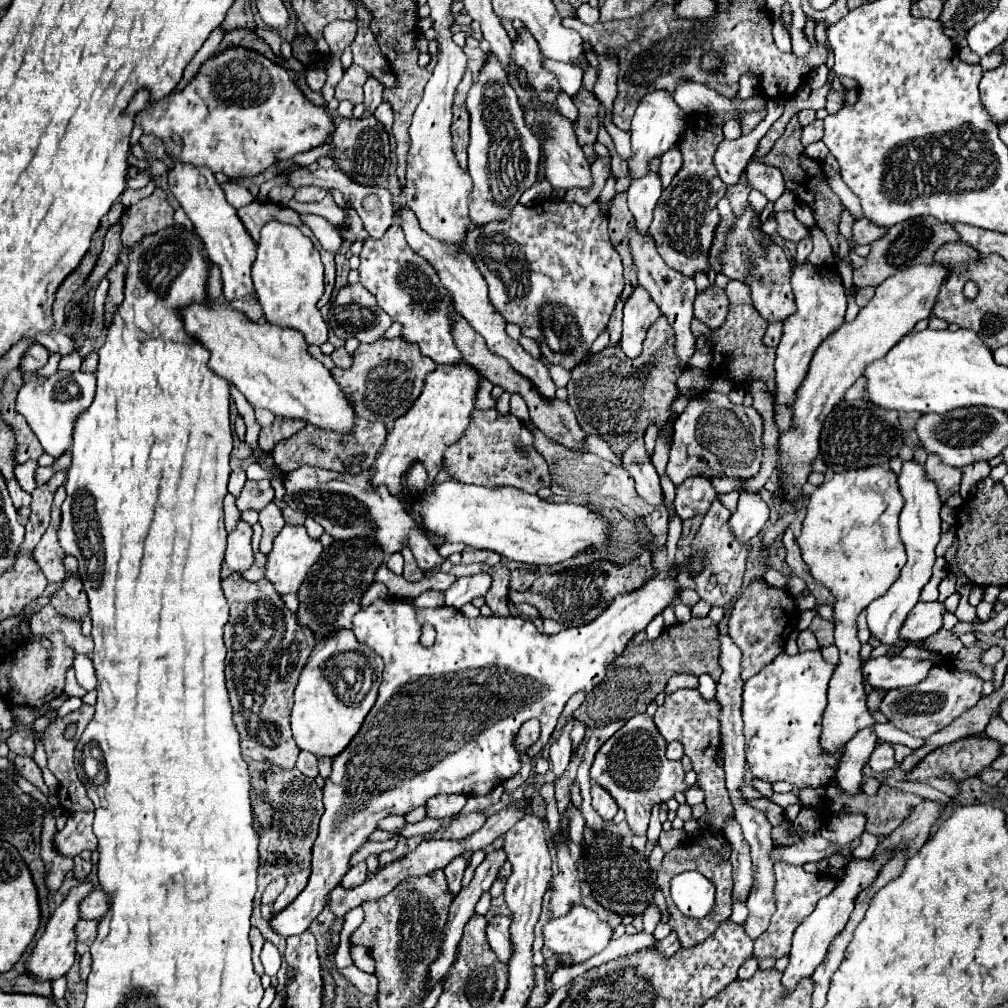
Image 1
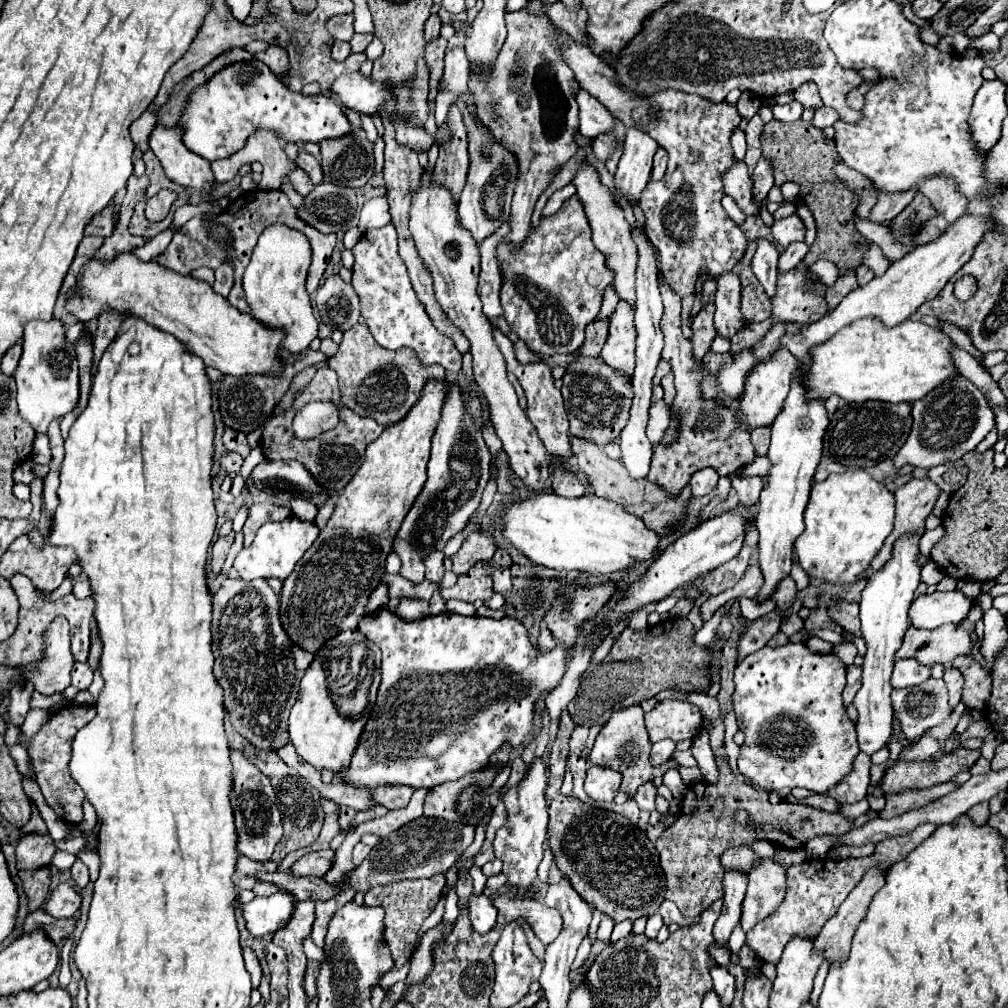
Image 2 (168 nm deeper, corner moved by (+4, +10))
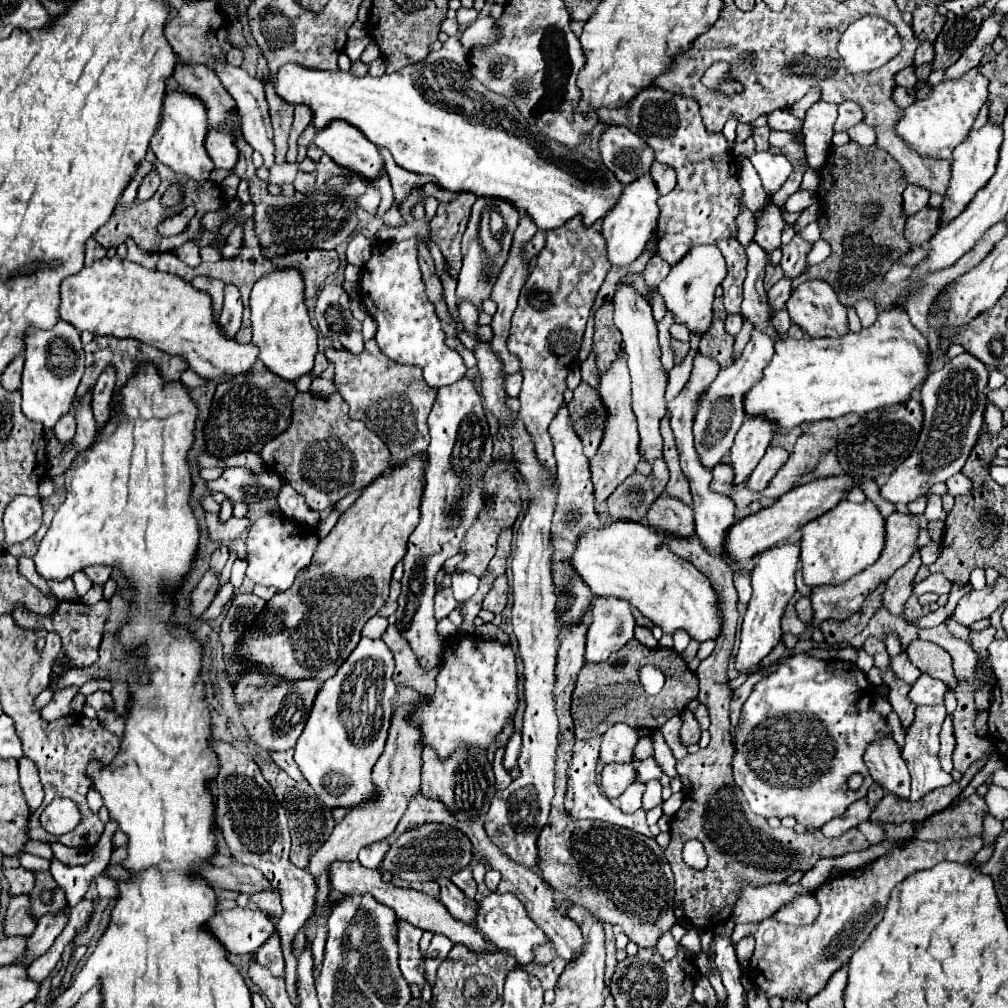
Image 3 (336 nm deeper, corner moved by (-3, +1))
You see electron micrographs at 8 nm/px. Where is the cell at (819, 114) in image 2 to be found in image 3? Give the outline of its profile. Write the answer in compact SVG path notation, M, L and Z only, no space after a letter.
M844 101L842 105L838 105L838 119L836 119L834 129L836 131L848 131L850 127L854 127L862 121L864 121L862 107L854 101Z

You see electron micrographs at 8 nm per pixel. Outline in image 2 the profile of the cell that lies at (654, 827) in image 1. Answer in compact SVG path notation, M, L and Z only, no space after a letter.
M647 782L643 784L637 794L635 794L635 800L637 800L637 806L645 812L655 812L655 798L657 798L657 788L653 786L653 782Z

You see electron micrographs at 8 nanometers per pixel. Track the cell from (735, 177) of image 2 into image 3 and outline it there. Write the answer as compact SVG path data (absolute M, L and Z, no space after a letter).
M770 203L770 209L766 209L766 213L762 213L762 221L756 221L754 239L766 253L772 253L774 249L778 249L782 245L780 243L782 229L784 229L784 219L780 217L780 211L776 209L776 205Z

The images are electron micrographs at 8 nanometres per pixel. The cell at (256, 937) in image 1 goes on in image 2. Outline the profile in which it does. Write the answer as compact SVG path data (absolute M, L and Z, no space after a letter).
M245 948L245 950L243 950L243 956L245 956L247 972L251 974L253 988L257 988L257 986L259 986L259 980L261 980L261 966L259 966L259 958L257 958L257 954L255 954L253 948Z

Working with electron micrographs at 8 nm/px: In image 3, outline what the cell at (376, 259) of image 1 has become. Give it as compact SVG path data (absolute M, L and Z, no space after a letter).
M384 241L372 249L372 257L362 269L360 277L360 301L378 325L378 347L392 361L404 365L418 365L424 371L426 383L434 389L452 385L464 377L466 365L456 351L444 345L446 333L440 325L434 303L428 301L418 265L418 241Z

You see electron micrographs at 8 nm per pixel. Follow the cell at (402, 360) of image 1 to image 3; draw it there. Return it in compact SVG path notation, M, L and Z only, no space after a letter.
M366 341L364 351L354 357L350 351L342 349L326 349L326 357L330 363L336 365L336 377L334 377L334 385L338 387L340 395L344 395L344 401L350 405L350 417L360 419L366 423L368 429L372 429L388 447L392 461L390 467L398 467L402 465L408 457L412 455L424 455L426 447L430 443L430 435L428 435L428 413L436 401L436 389L430 389L422 377L422 369L414 367L414 365L398 365L396 361L390 361L376 345L376 341Z

